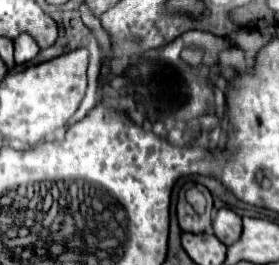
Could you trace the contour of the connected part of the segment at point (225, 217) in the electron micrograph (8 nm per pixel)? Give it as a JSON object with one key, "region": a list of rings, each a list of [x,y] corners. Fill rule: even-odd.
{"region":[[[222,208],[222,210],[218,210],[216,218],[212,220],[212,230],[214,230],[216,238],[220,238],[222,244],[228,246],[228,244],[232,244],[234,240],[240,238],[240,234],[242,234],[242,220],[230,208]]]}

